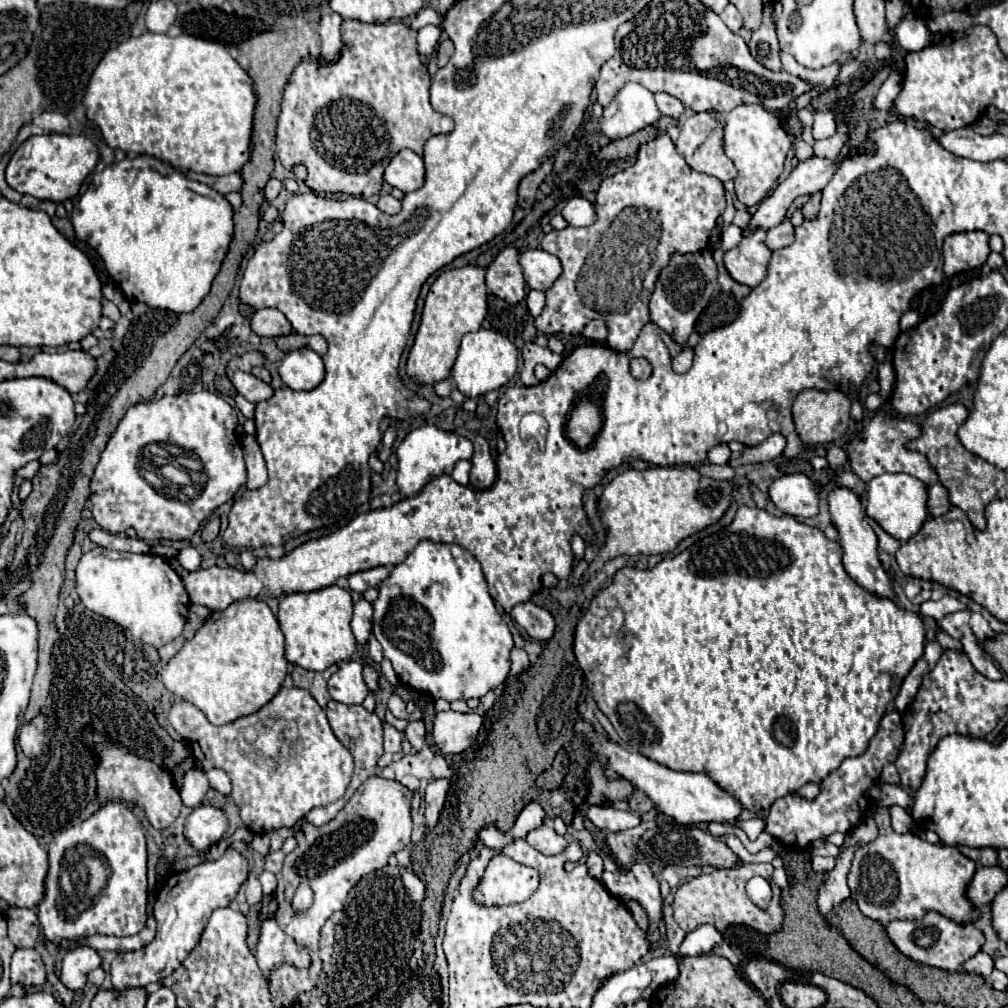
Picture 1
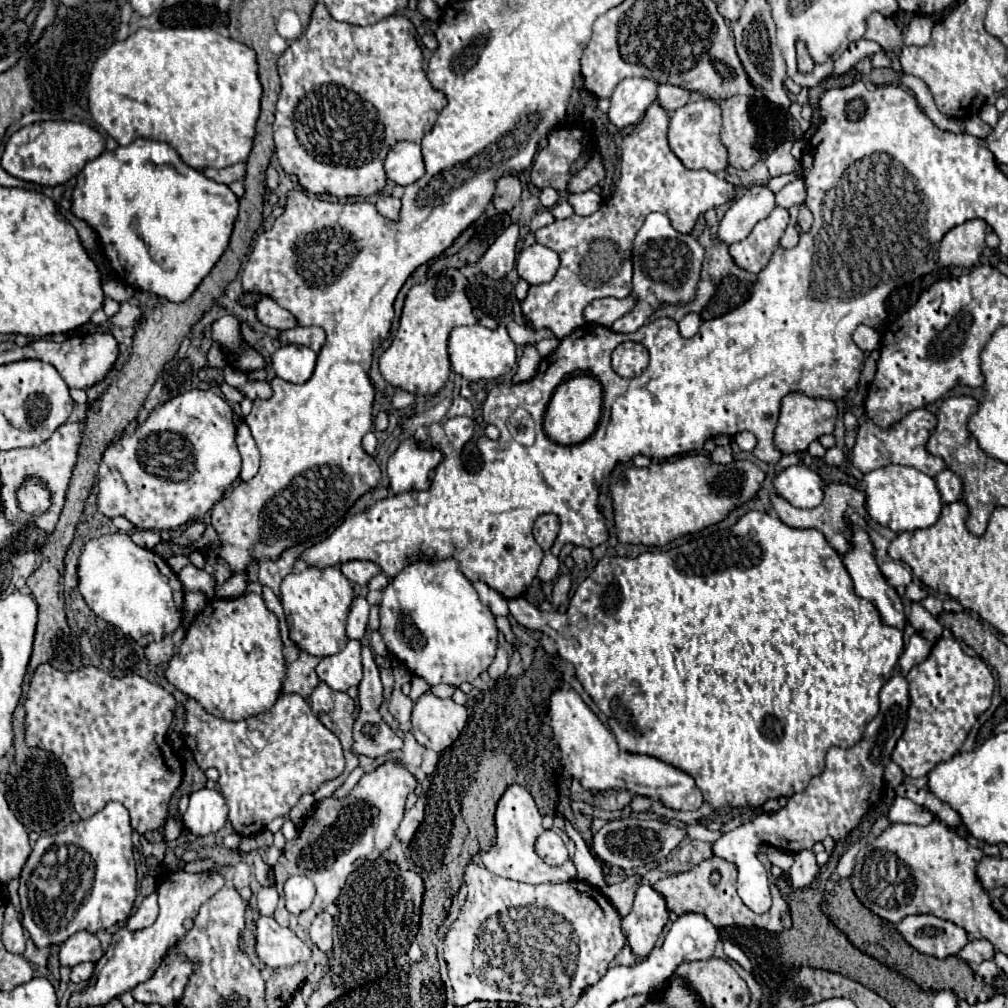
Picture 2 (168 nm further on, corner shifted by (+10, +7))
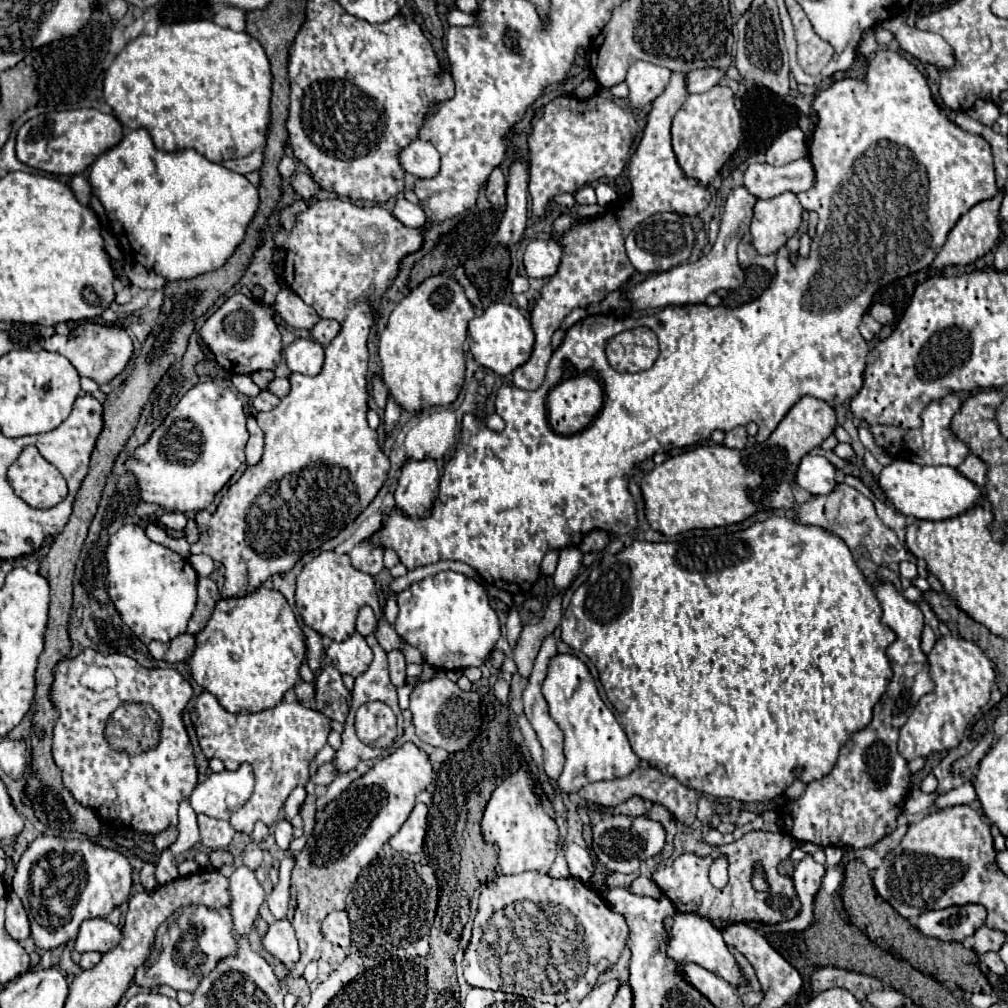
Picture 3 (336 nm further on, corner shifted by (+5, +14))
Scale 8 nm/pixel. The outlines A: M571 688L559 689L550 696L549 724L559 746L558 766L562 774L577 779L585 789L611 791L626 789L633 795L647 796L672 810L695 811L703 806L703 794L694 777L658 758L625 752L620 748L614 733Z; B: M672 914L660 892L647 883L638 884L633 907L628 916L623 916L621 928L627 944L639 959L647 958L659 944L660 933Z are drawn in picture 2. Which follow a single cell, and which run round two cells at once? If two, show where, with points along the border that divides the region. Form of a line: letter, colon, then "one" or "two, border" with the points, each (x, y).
A: one
B: one

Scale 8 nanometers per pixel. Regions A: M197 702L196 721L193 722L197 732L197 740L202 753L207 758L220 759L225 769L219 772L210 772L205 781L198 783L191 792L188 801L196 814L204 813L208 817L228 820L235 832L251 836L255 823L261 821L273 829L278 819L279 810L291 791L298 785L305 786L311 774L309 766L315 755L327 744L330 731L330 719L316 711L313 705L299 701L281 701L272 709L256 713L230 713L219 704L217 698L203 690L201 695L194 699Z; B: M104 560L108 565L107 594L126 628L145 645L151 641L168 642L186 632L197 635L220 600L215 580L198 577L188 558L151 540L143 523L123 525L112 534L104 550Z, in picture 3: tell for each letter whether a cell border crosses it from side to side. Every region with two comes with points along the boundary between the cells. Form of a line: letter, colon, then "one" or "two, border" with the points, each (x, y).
A: two, border (225, 769), (233, 770), (247, 762), (251, 765), (254, 776), (250, 797), (228, 819)
B: two, border (200, 577), (197, 580), (196, 602), (187, 621), (186, 631)

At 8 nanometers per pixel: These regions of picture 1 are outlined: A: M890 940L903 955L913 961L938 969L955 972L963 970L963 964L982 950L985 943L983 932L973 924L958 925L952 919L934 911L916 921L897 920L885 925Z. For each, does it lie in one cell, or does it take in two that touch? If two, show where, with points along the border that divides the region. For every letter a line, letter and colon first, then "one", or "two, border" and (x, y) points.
A: one

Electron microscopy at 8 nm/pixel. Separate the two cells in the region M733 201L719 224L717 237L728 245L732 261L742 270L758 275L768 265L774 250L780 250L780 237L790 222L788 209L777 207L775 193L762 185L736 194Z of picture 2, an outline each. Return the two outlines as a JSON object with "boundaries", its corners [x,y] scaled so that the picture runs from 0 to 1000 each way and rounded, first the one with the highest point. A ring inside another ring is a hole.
{"boundaries":[[[[749,185],[730,192],[728,201],[718,212],[711,235],[720,243],[739,238],[752,220],[759,218],[771,205],[769,191],[762,186]]],[[[768,206],[759,218],[752,220],[752,222],[748,224],[748,227],[746,227],[746,230],[744,230],[744,233],[742,233],[739,238],[733,238],[733,240],[722,243],[726,259],[736,266],[736,268],[752,273],[752,271],[762,263],[768,248],[774,248],[774,235],[777,234],[778,228],[780,228],[780,224],[782,224],[784,220],[782,211],[782,207]]]]}

